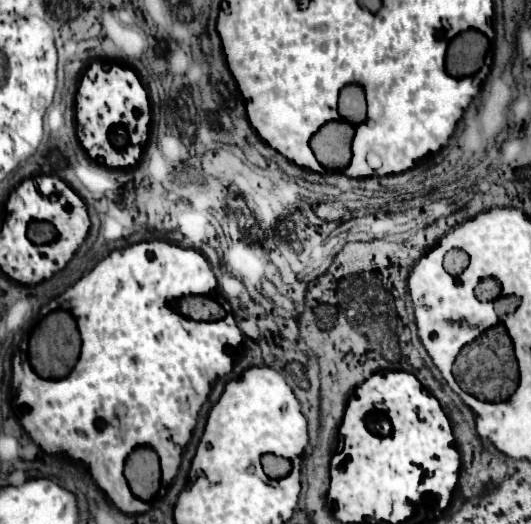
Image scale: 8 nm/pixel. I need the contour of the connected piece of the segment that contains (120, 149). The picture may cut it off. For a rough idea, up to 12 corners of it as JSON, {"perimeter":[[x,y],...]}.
{"perimeter":[[86,69],[76,133],[106,167],[140,161],[150,99],[132,69]]}

